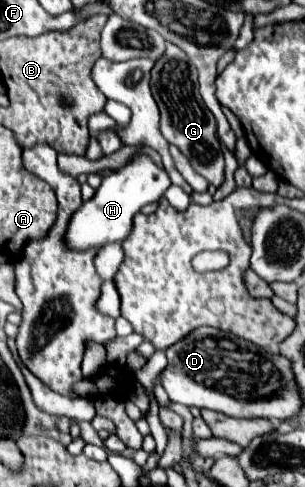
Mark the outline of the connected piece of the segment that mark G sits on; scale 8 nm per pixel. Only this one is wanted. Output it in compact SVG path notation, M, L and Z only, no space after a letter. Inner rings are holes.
M167 43L165 57L161 57L151 69L151 93L161 113L161 121L159 121L161 135L171 145L179 147L179 151L191 161L191 167L199 175L203 175L211 185L213 181L217 181L219 187L225 179L223 175L225 161L223 161L221 145L217 141L217 121L201 101L201 95L197 93L197 69L189 65L189 57L185 57L185 53L177 49L177 45Z

